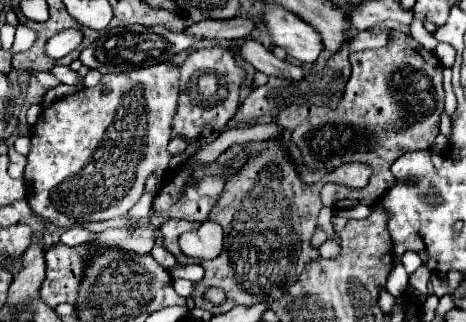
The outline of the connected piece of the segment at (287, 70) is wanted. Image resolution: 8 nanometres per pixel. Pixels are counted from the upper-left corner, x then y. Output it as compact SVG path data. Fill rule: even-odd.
M244 39L236 45L240 57L244 61L248 61L254 69L266 73L268 77L270 75L278 75L278 77L286 77L286 79L302 79L304 71L302 67L294 65L294 63L288 63L288 61L280 61L272 55L272 51L268 51L266 47L262 47L258 41L252 41L252 39Z

